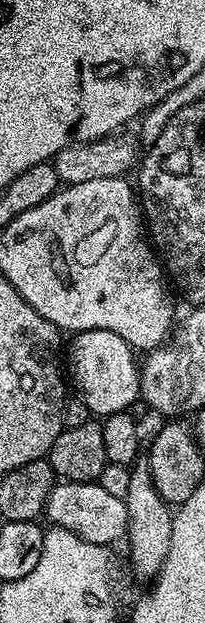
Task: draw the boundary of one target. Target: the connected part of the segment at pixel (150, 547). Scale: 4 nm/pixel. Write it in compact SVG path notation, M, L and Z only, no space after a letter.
M140 461L130 470L130 485L124 496L124 504L128 510L128 563L132 566L132 575L136 579L155 580L157 573L166 561L166 553L170 553L170 537L172 536L173 508L154 487L150 465Z

